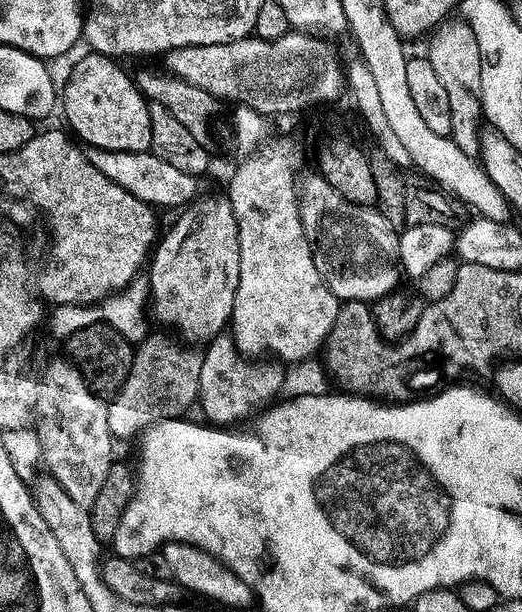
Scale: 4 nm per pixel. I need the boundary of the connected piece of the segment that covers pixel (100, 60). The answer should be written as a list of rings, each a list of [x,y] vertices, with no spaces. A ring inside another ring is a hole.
[[[90,52],[88,56],[74,67],[69,82],[63,85],[63,109],[65,105],[65,117],[70,125],[68,128],[78,142],[84,143],[93,151],[150,152],[153,147],[150,102],[137,90],[136,80],[132,76],[128,77],[117,66],[120,64],[114,58],[95,52]]]

